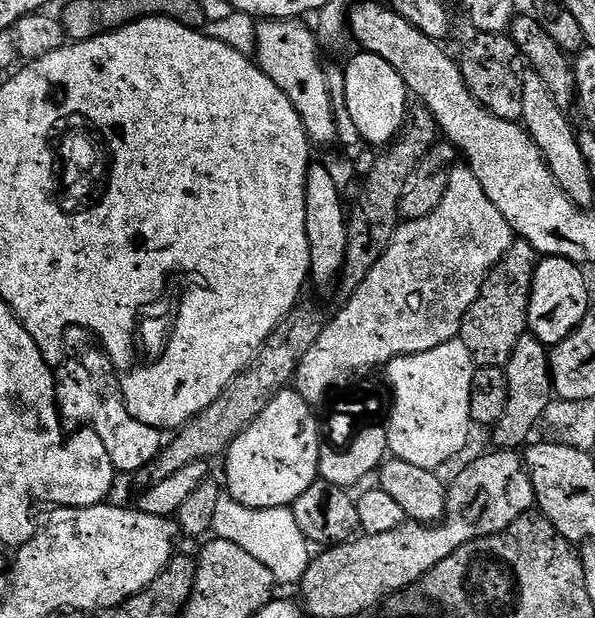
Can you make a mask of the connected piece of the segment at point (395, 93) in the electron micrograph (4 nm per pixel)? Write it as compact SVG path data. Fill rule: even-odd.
M357 51L357 54L343 65L343 72L345 106L351 119L355 119L355 127L359 127L362 142L366 146L369 144L385 147L396 141L398 133L405 126L409 101L411 102L411 94L405 88L403 79L399 79L399 71L395 71L395 67L387 63L387 59L379 59L379 55Z

